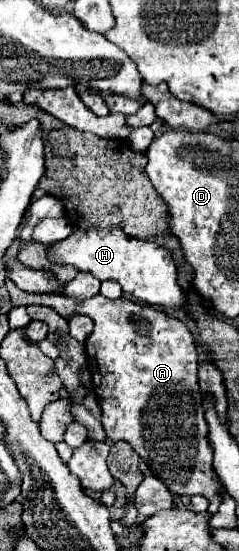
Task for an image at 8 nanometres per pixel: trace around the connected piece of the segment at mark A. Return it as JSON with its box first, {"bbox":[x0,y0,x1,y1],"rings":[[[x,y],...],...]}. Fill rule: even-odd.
{"bbox":[64,294,220,514],"rings":[[[102,294],[100,296],[94,296],[92,300],[86,300],[86,304],[66,304],[66,312],[64,312],[64,318],[68,318],[72,312],[82,312],[86,316],[90,316],[94,320],[94,330],[90,334],[90,338],[86,340],[86,356],[88,356],[88,370],[92,372],[92,390],[96,394],[96,400],[102,408],[102,426],[108,434],[108,438],[112,442],[128,442],[136,454],[150,466],[152,474],[162,480],[168,490],[172,494],[188,494],[188,496],[194,496],[194,494],[200,494],[200,496],[206,496],[210,500],[210,508],[208,512],[214,514],[220,506],[220,496],[218,496],[218,482],[216,482],[216,472],[214,472],[214,466],[212,466],[212,448],[210,448],[210,442],[208,442],[208,424],[204,420],[204,408],[202,408],[202,394],[198,390],[198,346],[196,346],[196,340],[192,336],[192,332],[186,328],[184,322],[180,322],[178,318],[172,318],[168,314],[164,314],[162,310],[156,310],[152,306],[142,306],[142,304],[136,304],[136,302],[130,302],[128,298],[118,298],[118,300],[108,300],[104,298]]]}

